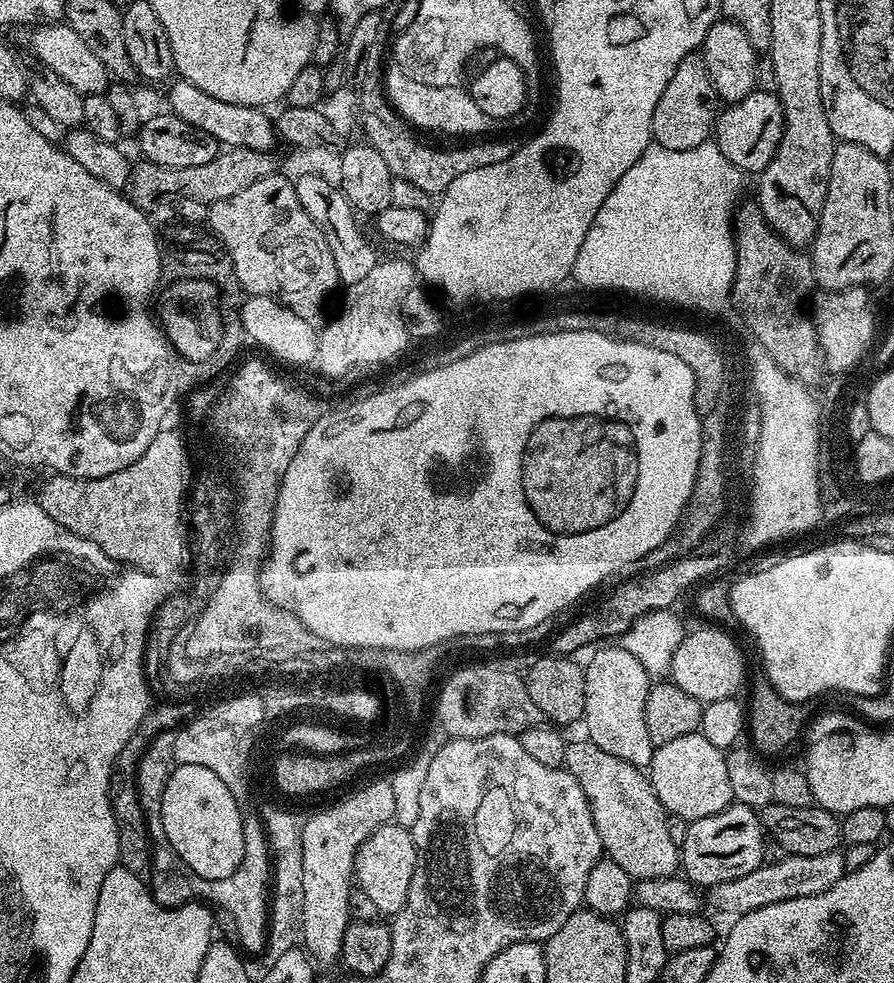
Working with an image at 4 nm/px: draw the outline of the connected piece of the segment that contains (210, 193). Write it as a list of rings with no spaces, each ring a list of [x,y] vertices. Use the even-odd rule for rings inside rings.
[[[224,148],[210,162],[205,162],[203,166],[158,166],[154,162],[141,159],[140,164],[133,163],[128,173],[128,183],[126,185],[126,195],[136,208],[151,210],[155,204],[172,204],[194,198],[194,202],[202,202],[211,206],[222,198],[231,198],[234,194],[239,194],[241,190],[246,190],[246,186],[258,182],[258,178],[266,178],[277,171],[275,155],[272,152],[259,152],[258,150],[246,150],[245,148]]]

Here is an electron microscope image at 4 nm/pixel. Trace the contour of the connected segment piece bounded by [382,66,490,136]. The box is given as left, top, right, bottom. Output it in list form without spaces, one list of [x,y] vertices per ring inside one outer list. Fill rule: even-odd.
[[[395,66],[389,67],[383,73],[382,81],[389,103],[396,109],[401,121],[408,123],[409,120],[413,124],[413,129],[425,128],[428,132],[464,136],[467,132],[480,132],[484,127],[489,127],[488,115],[476,111],[476,104],[463,87],[426,86],[422,82],[414,82],[414,78],[410,78],[402,69]]]

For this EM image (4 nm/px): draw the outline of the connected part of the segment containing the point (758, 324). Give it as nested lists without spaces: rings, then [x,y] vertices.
[[[744,202],[737,207],[734,235],[736,269],[730,300],[733,305],[736,303],[738,316],[752,324],[756,335],[788,371],[796,372],[806,380],[817,380],[820,356],[817,356],[816,339],[808,326],[806,314],[806,305],[817,287],[811,255],[787,244],[769,226],[755,202]]]

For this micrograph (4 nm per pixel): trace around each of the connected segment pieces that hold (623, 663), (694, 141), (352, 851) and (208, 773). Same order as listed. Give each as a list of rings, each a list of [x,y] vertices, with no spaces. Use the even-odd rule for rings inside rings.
[[[600,646],[593,652],[596,653],[589,658],[588,664],[583,665],[586,706],[582,724],[588,727],[587,739],[615,758],[647,770],[652,764],[654,751],[650,733],[646,730],[646,694],[650,687],[650,673],[625,648]]]
[[[699,51],[691,52],[682,58],[682,62],[678,62],[674,78],[666,82],[666,90],[662,90],[658,106],[654,106],[653,141],[666,150],[690,150],[694,146],[709,143],[718,115],[716,104],[718,105],[718,97],[710,82],[710,70],[706,70],[704,57]]]
[[[375,784],[308,824],[304,833],[304,913],[300,936],[303,947],[317,965],[337,963],[350,923],[350,890],[354,887],[356,855],[362,842],[393,817],[392,792],[384,784]]]
[[[176,764],[162,794],[163,839],[192,876],[227,878],[243,856],[243,818],[226,784],[206,766]]]

